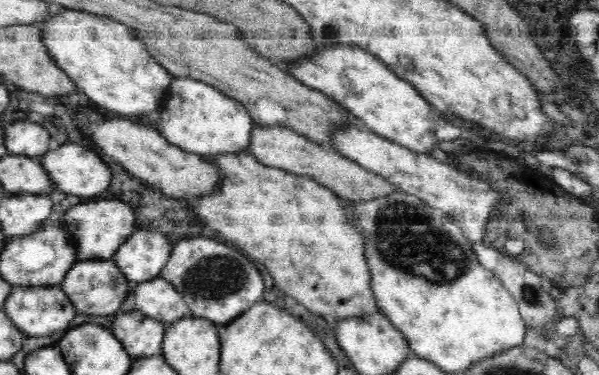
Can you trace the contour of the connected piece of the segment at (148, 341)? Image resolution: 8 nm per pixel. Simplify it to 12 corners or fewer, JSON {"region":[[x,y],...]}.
{"region":[[138,309],[118,315],[114,335],[137,359],[162,356],[164,324]]}

